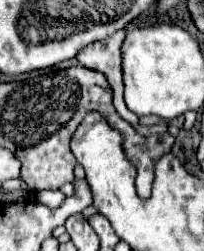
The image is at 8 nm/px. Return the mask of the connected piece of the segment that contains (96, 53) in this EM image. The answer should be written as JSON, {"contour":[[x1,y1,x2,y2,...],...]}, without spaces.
{"contour":[[118,31,114,33,112,37,108,39,102,39,102,41,94,41,90,45,86,45,78,55,76,59,80,61,80,65,88,67,88,69,96,69,96,71,102,71,110,85,112,85,112,91,114,91,114,107,118,111,118,115,128,121,136,133,148,137,152,133,166,133,168,131,168,125,154,125,154,127,142,127,138,123,138,117,126,107,124,103,124,81,122,81,122,43,124,43,124,37,126,33,124,31]]}

